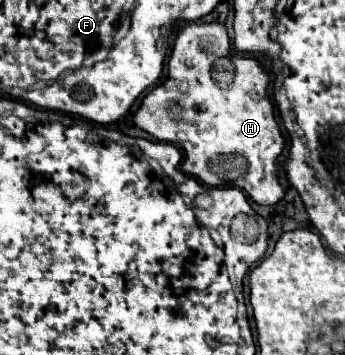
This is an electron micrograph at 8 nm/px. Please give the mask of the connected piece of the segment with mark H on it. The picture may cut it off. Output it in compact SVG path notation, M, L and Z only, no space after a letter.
M185 23L177 31L167 61L165 81L143 97L133 123L157 141L181 145L187 155L185 171L201 183L209 187L237 187L247 191L247 195L259 205L275 205L285 197L277 171L277 159L285 149L285 137L275 121L275 107L269 101L269 81L269 71L257 57L237 55L231 51L227 27L223 23Z

